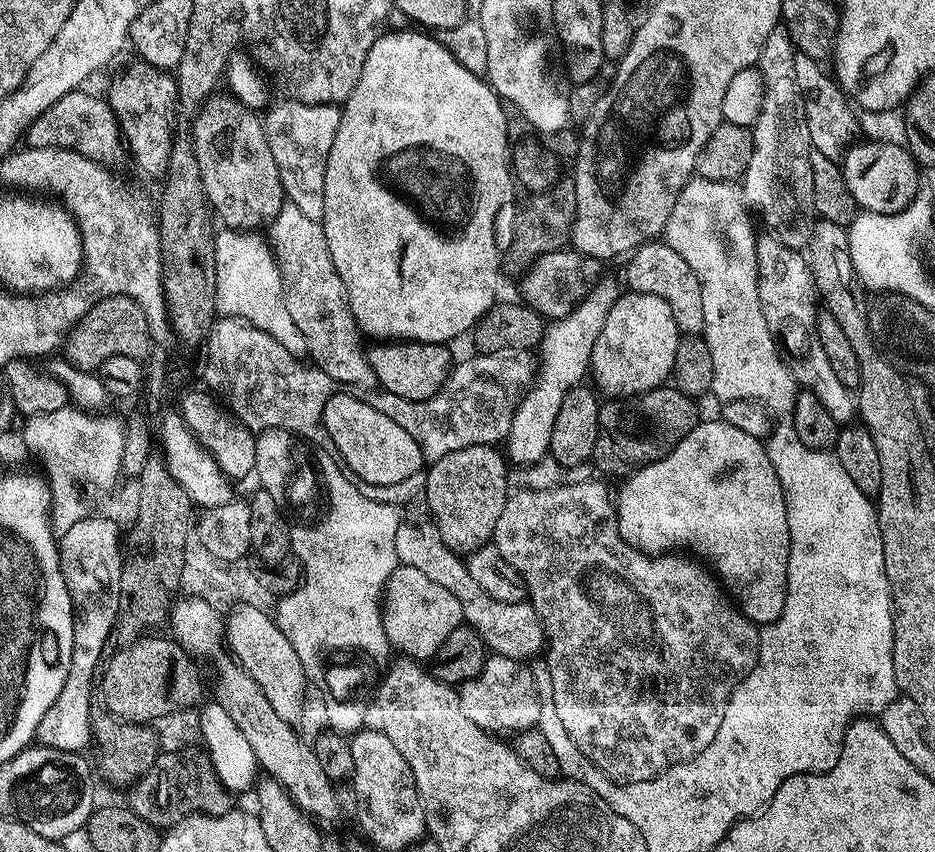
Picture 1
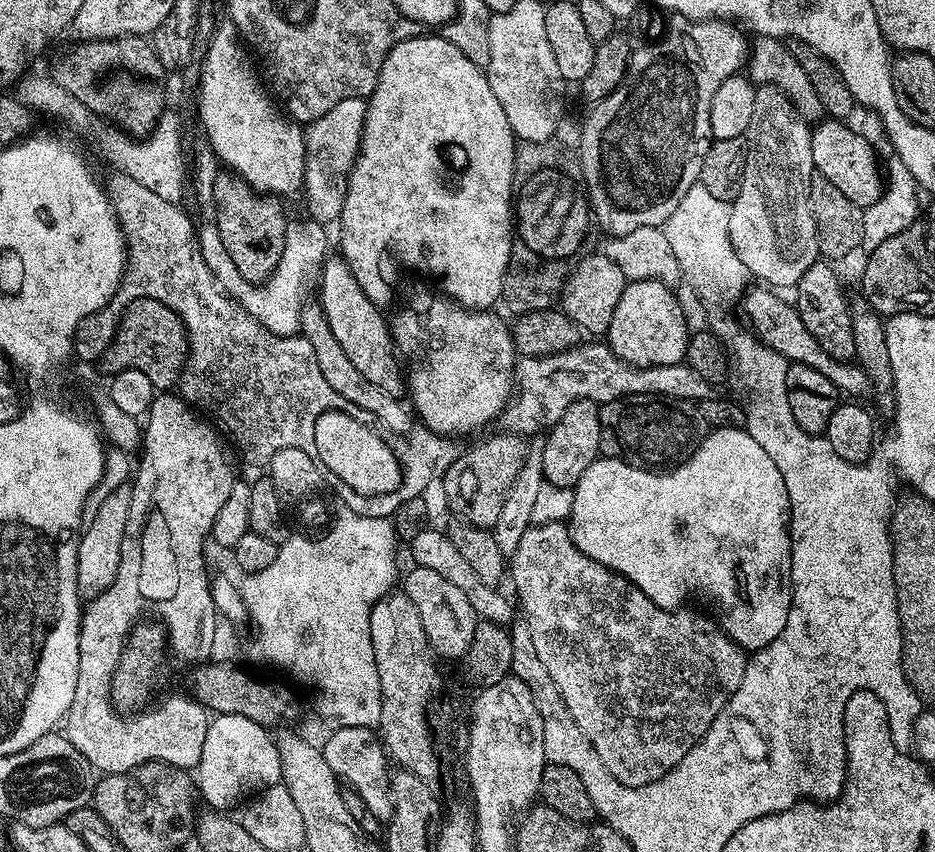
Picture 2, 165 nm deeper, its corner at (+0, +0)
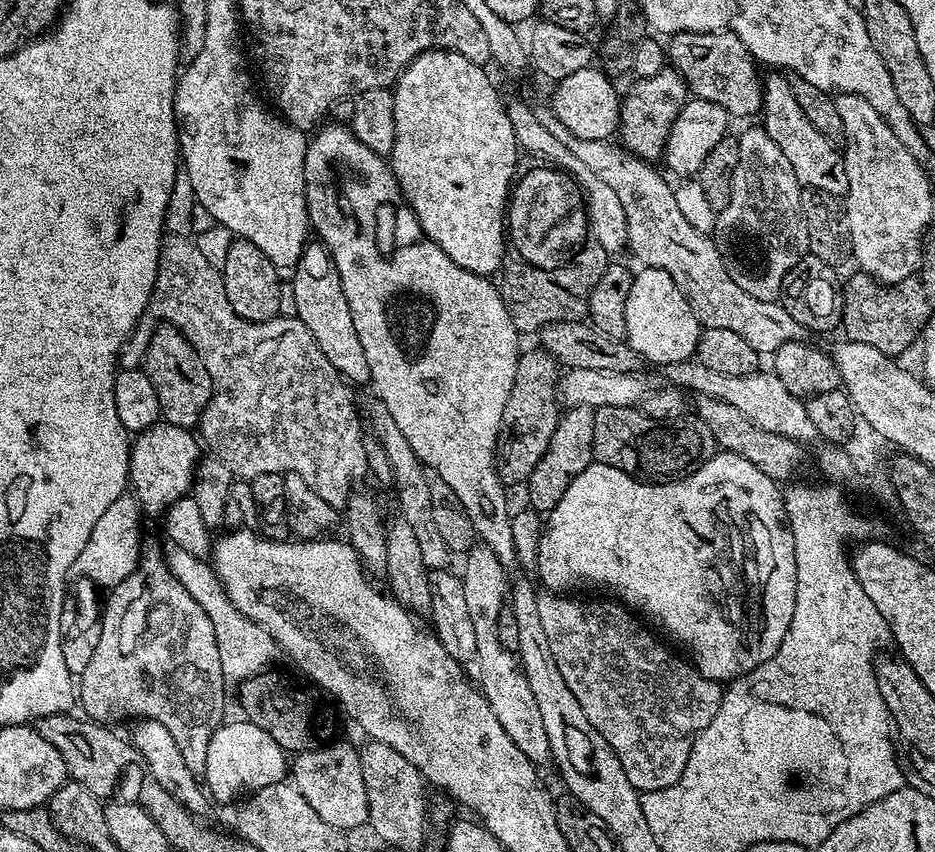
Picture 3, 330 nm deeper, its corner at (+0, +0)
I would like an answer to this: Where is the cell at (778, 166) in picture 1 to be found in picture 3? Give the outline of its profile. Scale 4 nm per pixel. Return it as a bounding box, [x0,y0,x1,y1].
[714,127,809,302]

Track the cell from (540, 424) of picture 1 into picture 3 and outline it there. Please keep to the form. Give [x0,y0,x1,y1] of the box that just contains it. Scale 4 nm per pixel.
[462,543,552,766]

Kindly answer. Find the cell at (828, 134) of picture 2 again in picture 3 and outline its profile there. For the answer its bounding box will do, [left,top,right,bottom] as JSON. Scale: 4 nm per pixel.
[762,70,848,198]

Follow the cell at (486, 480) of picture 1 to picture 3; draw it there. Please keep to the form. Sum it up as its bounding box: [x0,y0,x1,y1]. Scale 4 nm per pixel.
[496,349,560,486]

